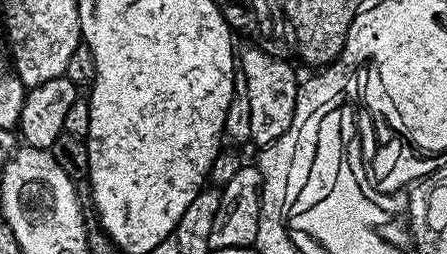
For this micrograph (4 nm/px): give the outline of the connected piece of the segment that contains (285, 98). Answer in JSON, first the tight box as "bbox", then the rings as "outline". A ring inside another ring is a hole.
{"bbox":[240,47,300,147],"outline":[[[249,47],[241,50],[240,71],[248,83],[248,104],[252,106],[251,142],[258,147],[276,143],[288,127],[292,127],[293,112],[296,111],[296,99],[300,88],[300,77],[294,74],[289,60],[273,57],[263,49]]]}

